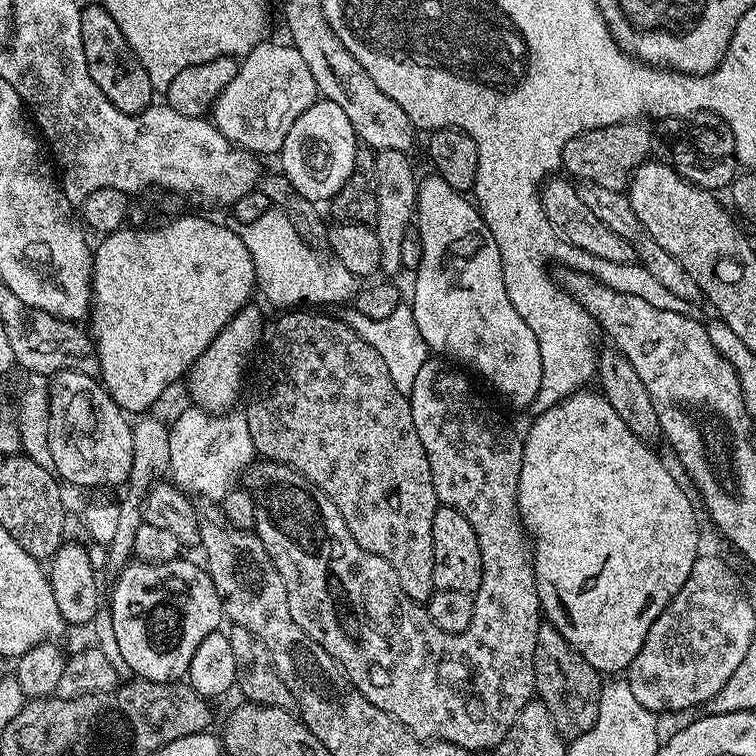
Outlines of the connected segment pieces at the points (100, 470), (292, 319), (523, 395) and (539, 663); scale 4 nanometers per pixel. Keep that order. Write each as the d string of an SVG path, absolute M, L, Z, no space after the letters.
M71 368L57 373L50 382L47 441L50 442L53 471L63 483L82 488L125 485L131 479L133 468L131 421L97 377L80 371L84 370Z
M288 310L276 324L276 329L271 329L268 344L268 357L264 360L264 369L260 372L260 381L256 384L256 397L248 404L246 419L250 426L250 438L254 438L256 456L266 460L276 460L280 464L288 464L292 468L300 471L342 514L342 522L346 522L346 530L362 546L371 552L373 556L386 558L390 566L398 574L398 582L402 582L402 590L410 594L410 598L417 604L427 605L432 598L432 593L436 591L434 586L434 514L438 507L434 482L432 481L432 471L430 462L426 458L426 450L422 446L422 438L418 438L418 430L414 430L414 414L412 413L412 402L407 395L395 386L390 378L390 373L386 368L386 363L373 346L359 337L358 334L336 319L334 315L315 316L312 310Z
M429 174L425 180L423 177L419 181L416 190L414 224L422 234L422 262L414 272L416 285L412 288L410 305L422 338L433 353L461 365L469 364L510 403L527 409L538 394L538 386L542 386L542 354L538 350L534 330L522 322L522 314L514 310L506 294L498 242L494 242L494 234L490 234L490 226L486 226L480 209L465 193L454 190L454 186L449 186L441 176Z
M541 623L534 646L535 695L550 710L552 724L565 738L575 738L586 734L598 718L598 702L602 687L601 673L597 672L553 624Z

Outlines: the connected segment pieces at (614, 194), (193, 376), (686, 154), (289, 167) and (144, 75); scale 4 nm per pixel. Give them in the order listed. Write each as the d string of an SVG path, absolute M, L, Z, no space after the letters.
M585 182L579 185L578 191L582 202L586 202L586 206L590 206L594 218L606 222L606 226L610 226L610 230L614 230L614 234L626 238L626 242L632 244L632 251L638 257L639 263L643 264L646 270L650 270L650 274L654 274L654 278L658 278L658 282L662 282L662 286L666 286L666 290L678 294L678 298L682 298L690 306L695 305L695 300L701 299L700 287L696 285L694 278L690 278L690 274L686 274L686 270L682 270L682 262L678 262L678 258L674 258L669 252L662 250L662 246L658 246L658 242L654 242L654 238L650 238L646 226L642 226L642 222L638 222L638 216L630 205L627 193Z
M245 306L238 315L227 324L206 346L204 353L194 362L191 372L186 377L188 394L195 407L213 414L224 414L236 400L240 383L244 380L244 367L252 356L252 351L261 344L266 336L264 316L253 306Z
M718 116L707 118L688 118L685 124L680 124L668 136L668 152L670 163L684 180L697 184L699 188L717 190L727 189L738 171L736 158L736 135L730 126Z
M317 98L306 111L298 114L298 122L294 122L294 126L290 126L290 134L286 134L286 142L278 153L278 161L280 160L281 164L279 167L303 198L315 202L322 202L322 200L328 202L338 194L338 190L342 190L346 178L350 178L350 174L355 172L357 147L356 131L350 118L346 118L346 113L342 111L342 106L338 106L338 102L333 100Z
M94 2L85 3L80 9L82 22L82 54L86 54L86 70L90 78L94 78L94 86L106 94L106 98L119 112L128 116L136 116L146 111L154 100L154 89L150 82L150 74L142 66L142 62L130 50L130 42L126 42L126 34L118 30L118 22L102 10Z

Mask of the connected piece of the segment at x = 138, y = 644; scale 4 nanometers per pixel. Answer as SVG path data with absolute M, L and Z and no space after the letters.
M177 558L165 564L132 562L119 569L120 581L112 592L110 607L115 637L133 677L159 684L171 684L187 677L188 667L194 658L194 650L202 646L202 638L206 638L206 634L217 631L221 627L220 599L218 590L214 590L214 582L199 563L191 564L184 559Z

